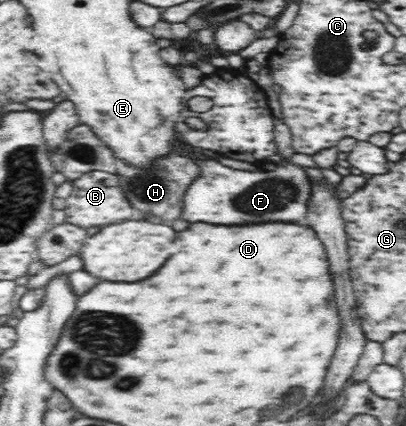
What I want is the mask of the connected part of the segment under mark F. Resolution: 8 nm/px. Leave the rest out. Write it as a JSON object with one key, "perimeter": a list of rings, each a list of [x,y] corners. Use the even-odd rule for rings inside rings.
{"perimeter":[[[202,156],[195,158],[200,166],[201,176],[189,186],[185,194],[181,218],[187,222],[207,224],[263,224],[277,222],[300,224],[306,217],[312,198],[312,183],[305,171],[291,163],[291,172],[285,168],[267,171],[247,171],[227,168],[216,159]]]}

